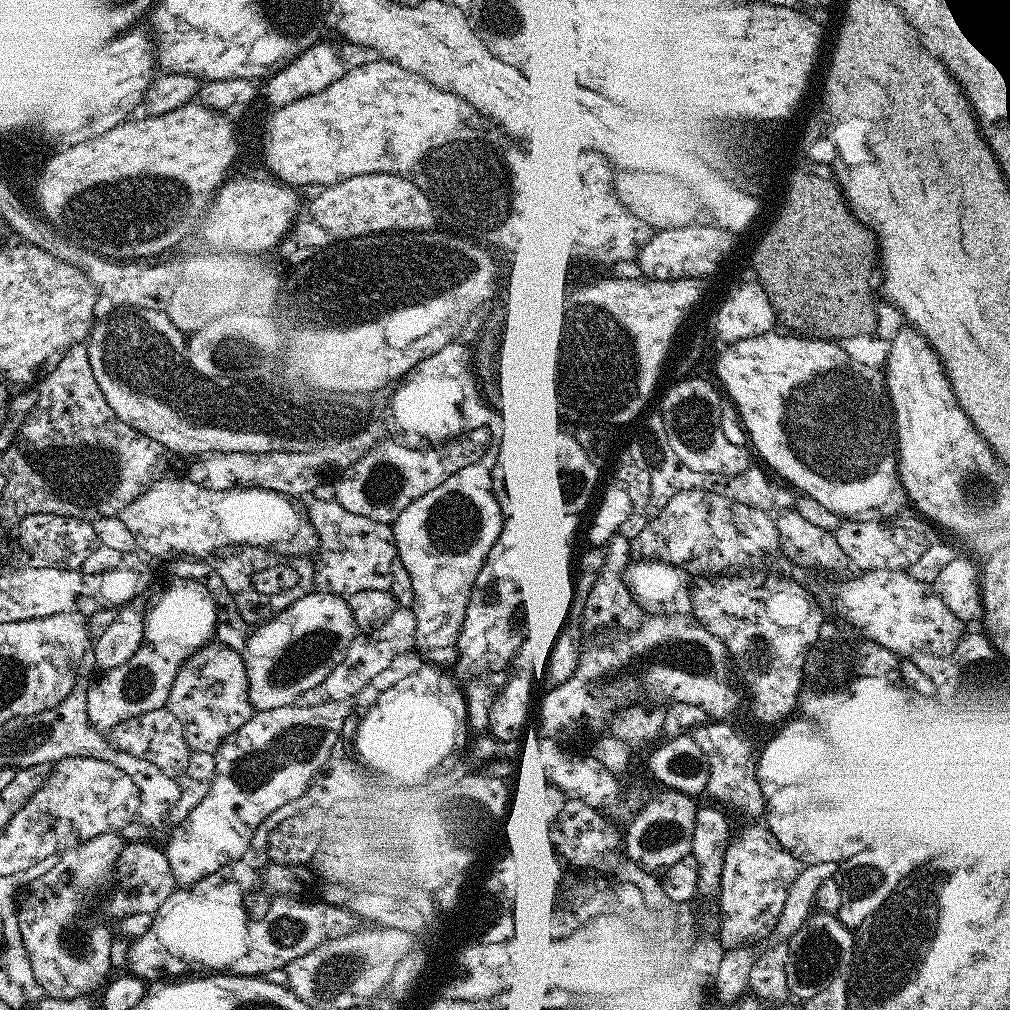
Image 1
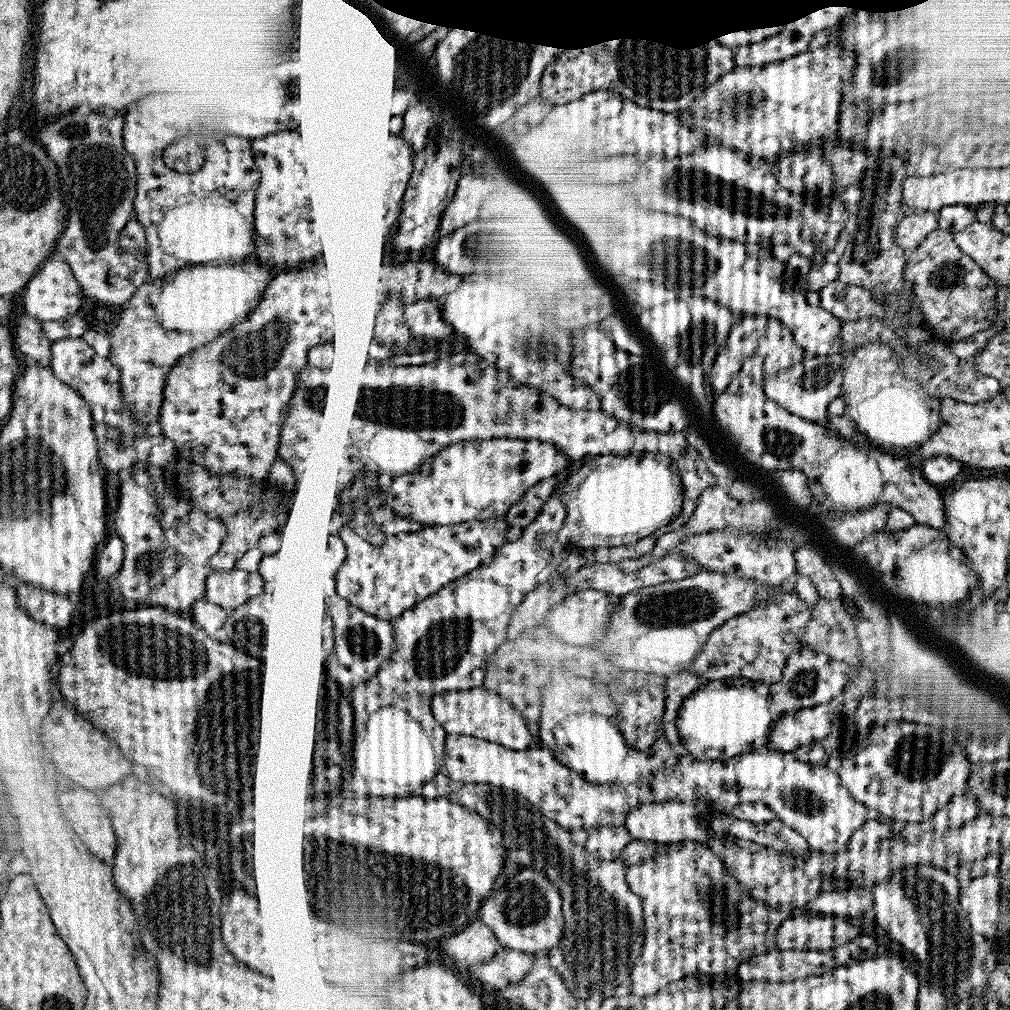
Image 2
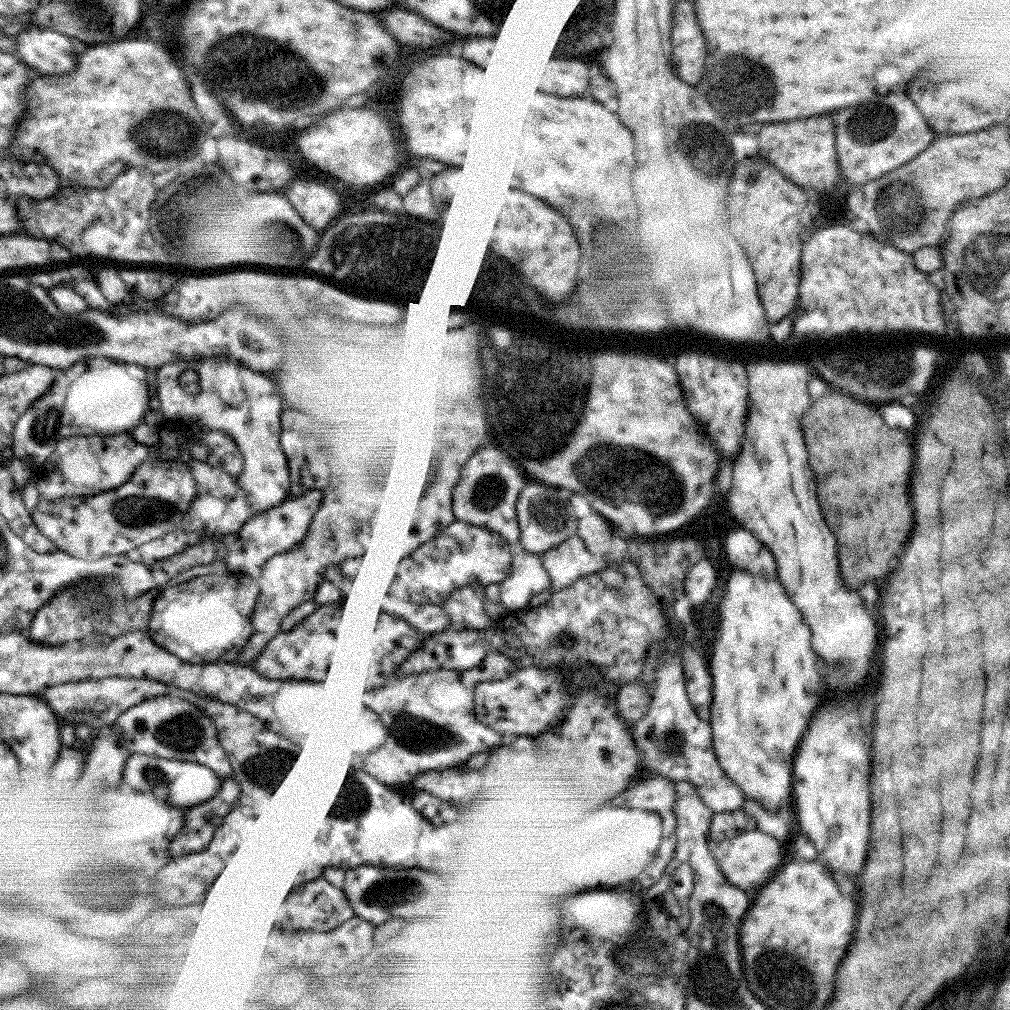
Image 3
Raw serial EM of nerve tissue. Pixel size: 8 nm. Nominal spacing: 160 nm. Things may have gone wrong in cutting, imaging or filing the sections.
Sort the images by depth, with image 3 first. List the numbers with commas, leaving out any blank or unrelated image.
3, 2, 1

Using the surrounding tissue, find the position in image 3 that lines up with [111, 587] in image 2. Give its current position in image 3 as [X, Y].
[680, 556]

